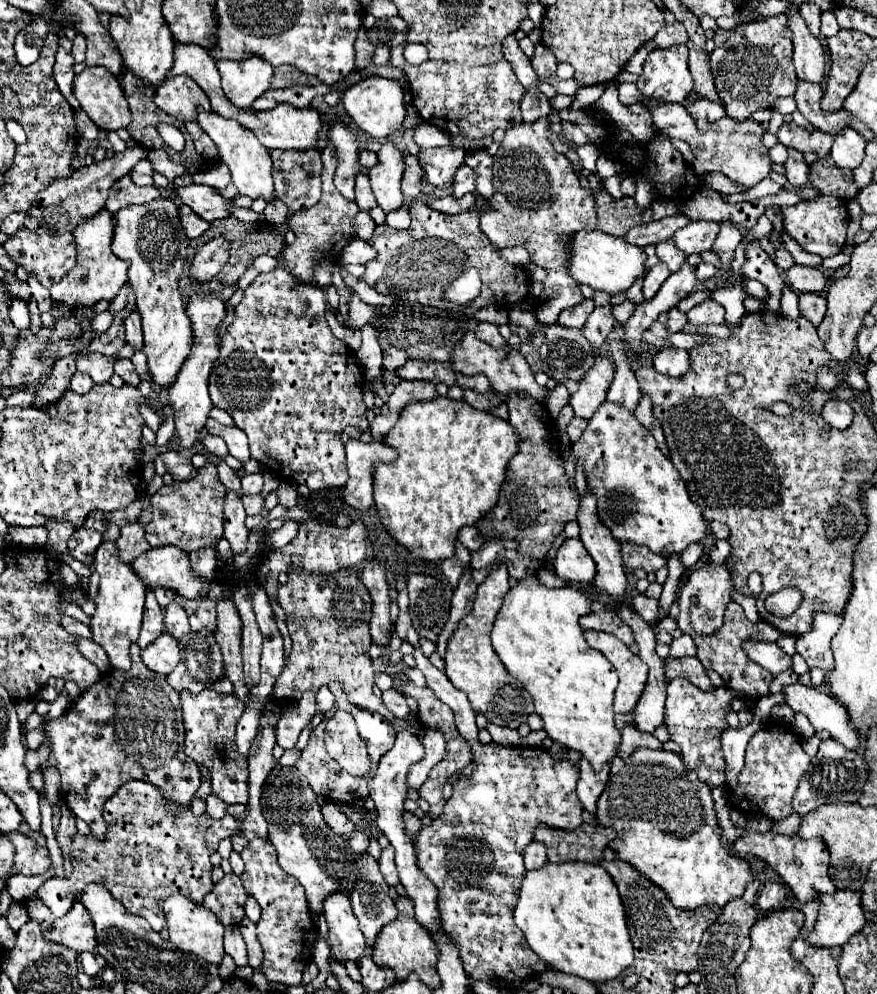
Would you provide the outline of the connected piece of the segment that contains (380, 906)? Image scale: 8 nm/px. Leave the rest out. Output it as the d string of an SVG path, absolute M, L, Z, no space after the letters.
M369 854L357 858L359 880L351 894L351 906L359 920L361 932L367 940L367 946L375 946L377 934L383 926L397 918L397 908L389 896L389 886L381 878L377 860Z

